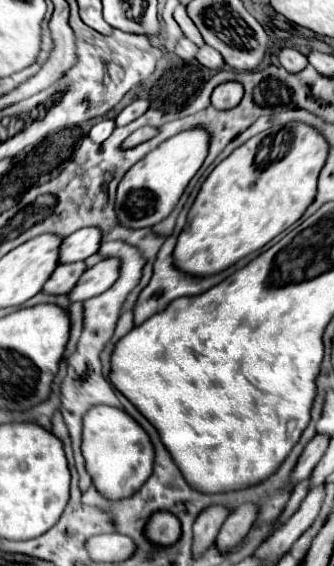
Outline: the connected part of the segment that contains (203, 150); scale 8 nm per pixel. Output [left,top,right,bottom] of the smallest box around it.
[114,129,208,229]

